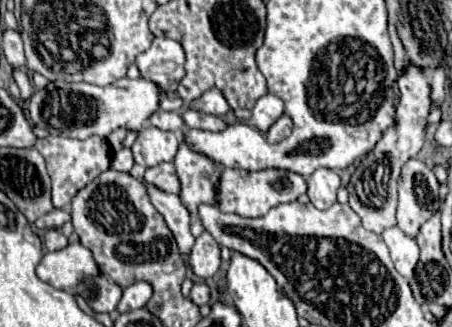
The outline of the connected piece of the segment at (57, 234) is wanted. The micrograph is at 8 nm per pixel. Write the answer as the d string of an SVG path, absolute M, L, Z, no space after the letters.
M50 228L44 234L44 244L46 244L46 248L50 252L54 252L54 250L60 250L60 248L66 248L68 246L68 238L58 228Z

